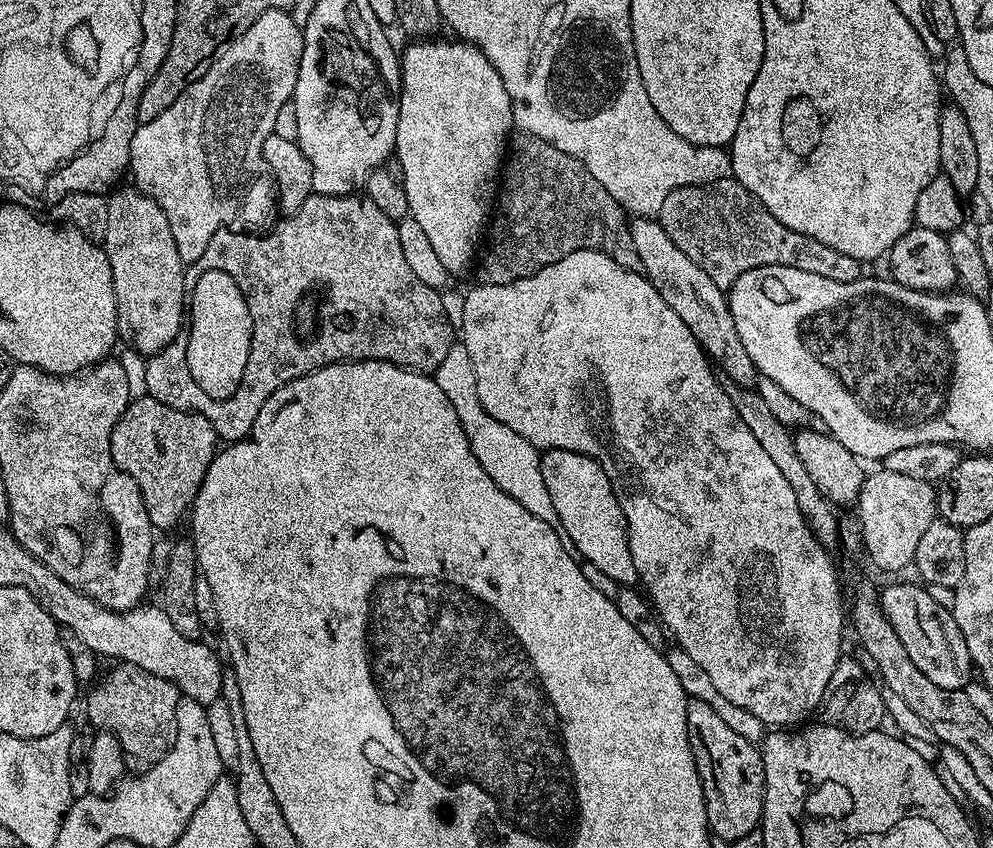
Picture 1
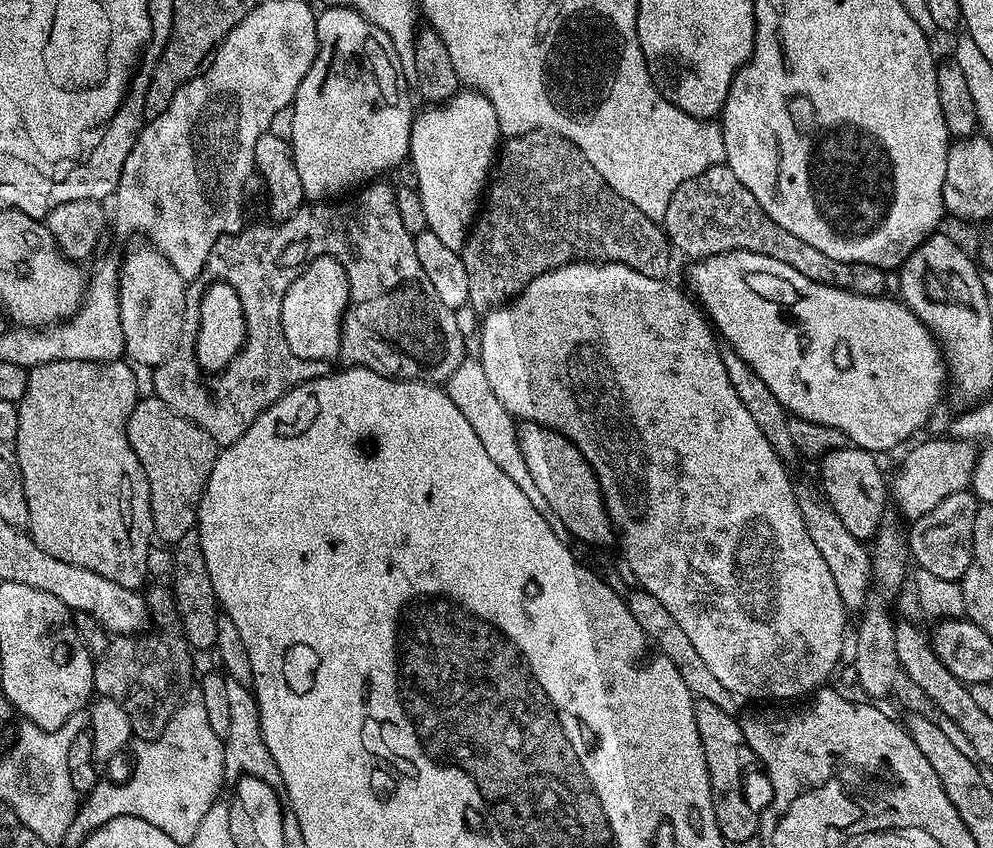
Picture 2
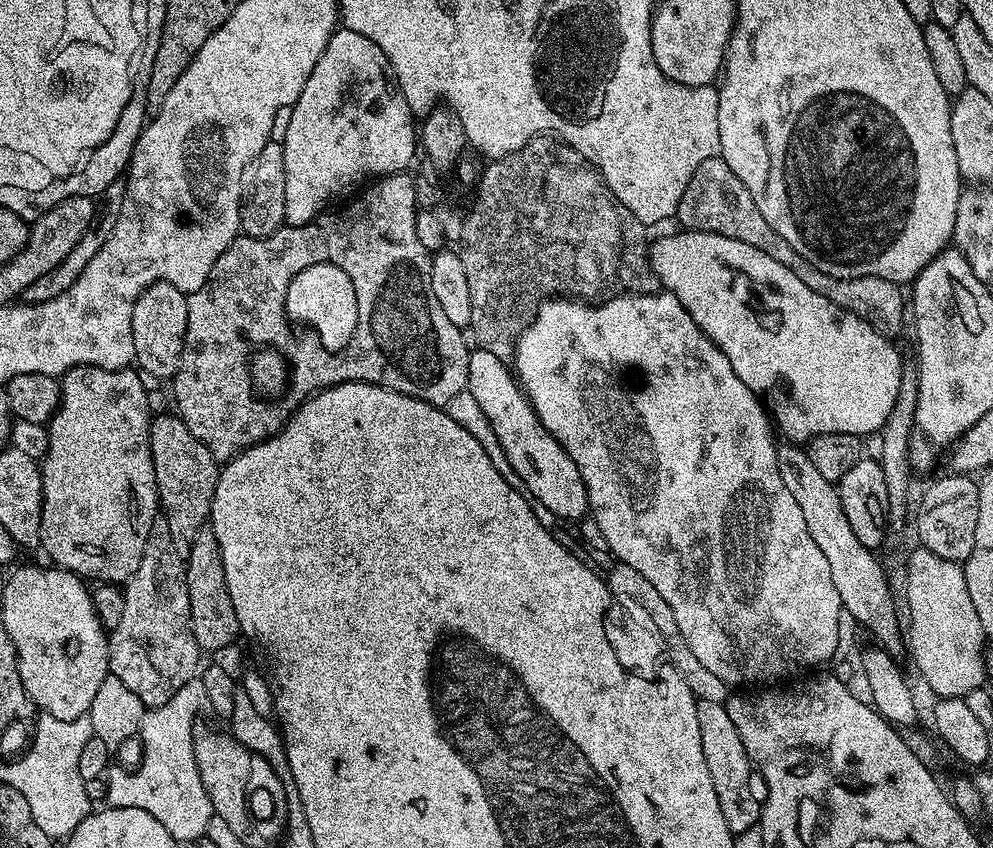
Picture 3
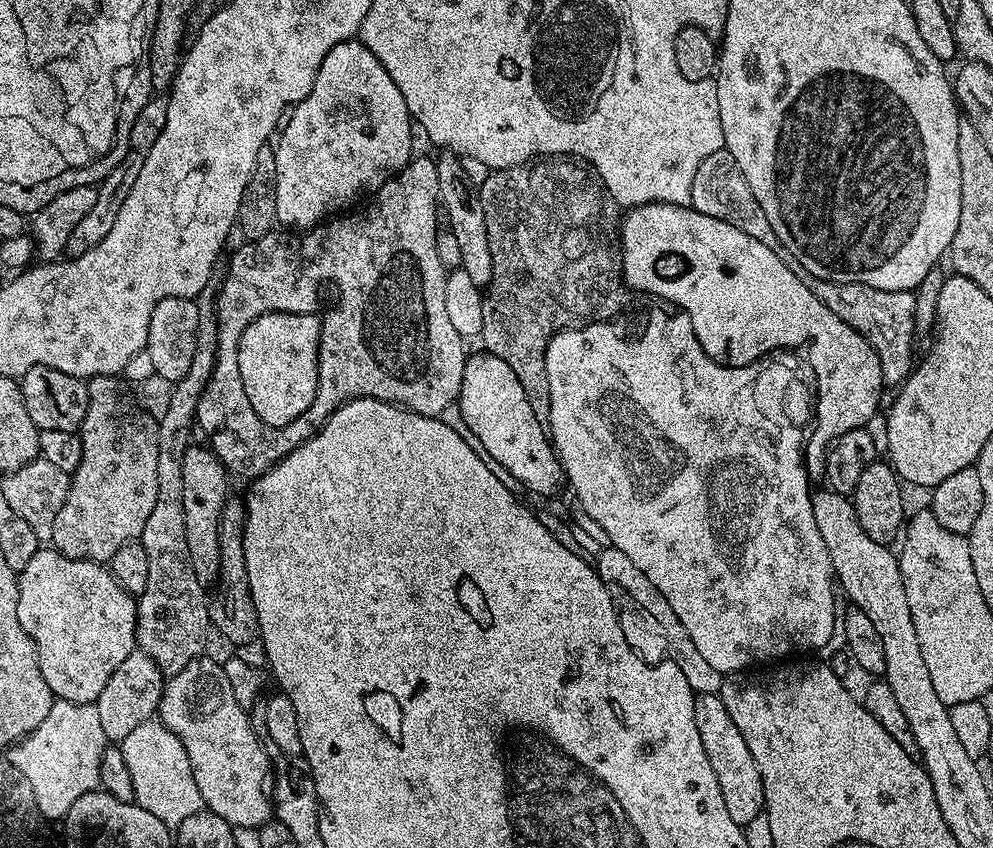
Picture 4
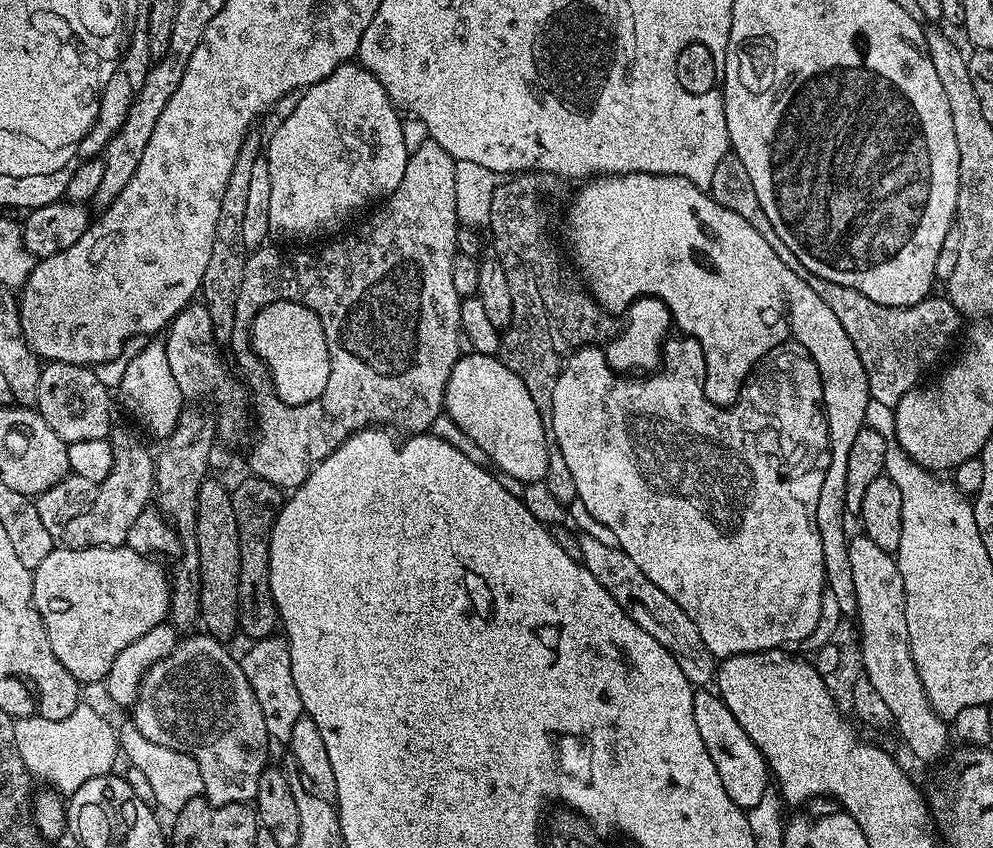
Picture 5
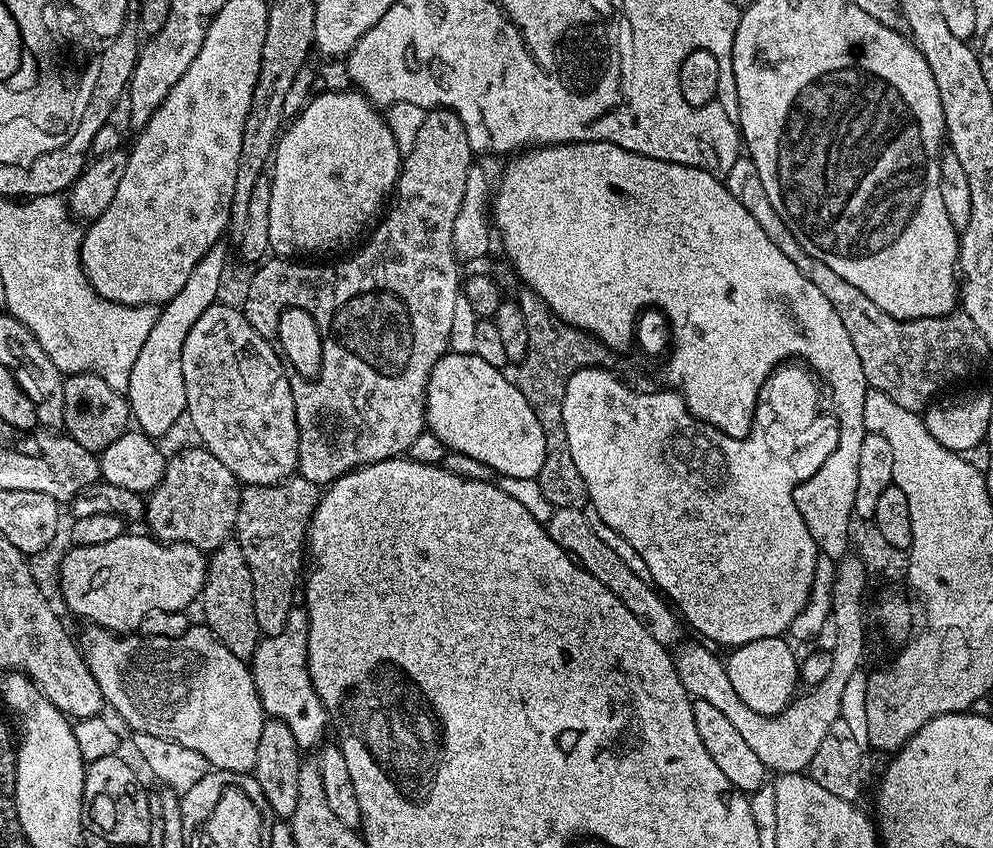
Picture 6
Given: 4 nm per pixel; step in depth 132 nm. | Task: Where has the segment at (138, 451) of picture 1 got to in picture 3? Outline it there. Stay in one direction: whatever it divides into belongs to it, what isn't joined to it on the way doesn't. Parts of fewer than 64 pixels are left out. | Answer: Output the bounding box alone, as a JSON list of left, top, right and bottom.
[148,414,220,557]

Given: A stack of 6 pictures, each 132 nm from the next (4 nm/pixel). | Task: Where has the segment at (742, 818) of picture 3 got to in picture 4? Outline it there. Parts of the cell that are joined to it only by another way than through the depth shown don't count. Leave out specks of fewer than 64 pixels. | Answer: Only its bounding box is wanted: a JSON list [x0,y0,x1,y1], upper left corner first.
[694,694,764,826]

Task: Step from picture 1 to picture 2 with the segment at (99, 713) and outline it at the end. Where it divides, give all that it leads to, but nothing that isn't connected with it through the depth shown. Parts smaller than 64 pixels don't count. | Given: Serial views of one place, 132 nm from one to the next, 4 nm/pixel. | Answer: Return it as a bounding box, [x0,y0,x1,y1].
[92,632,194,742]

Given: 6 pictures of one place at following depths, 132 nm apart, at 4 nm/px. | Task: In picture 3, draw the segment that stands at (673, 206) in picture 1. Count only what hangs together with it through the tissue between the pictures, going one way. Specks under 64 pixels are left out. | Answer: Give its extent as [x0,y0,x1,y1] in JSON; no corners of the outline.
[674,155,906,334]

